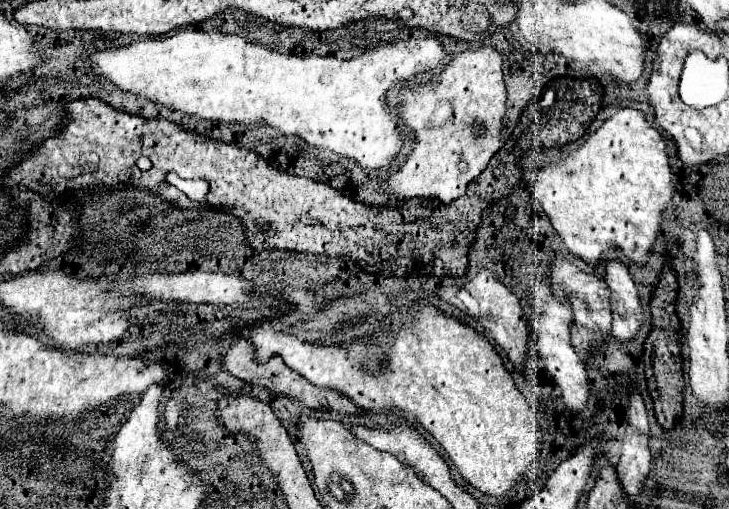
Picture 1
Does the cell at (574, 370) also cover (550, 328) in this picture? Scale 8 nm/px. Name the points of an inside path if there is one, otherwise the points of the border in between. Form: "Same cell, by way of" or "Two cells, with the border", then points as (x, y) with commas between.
Same cell, by way of (544, 333)

